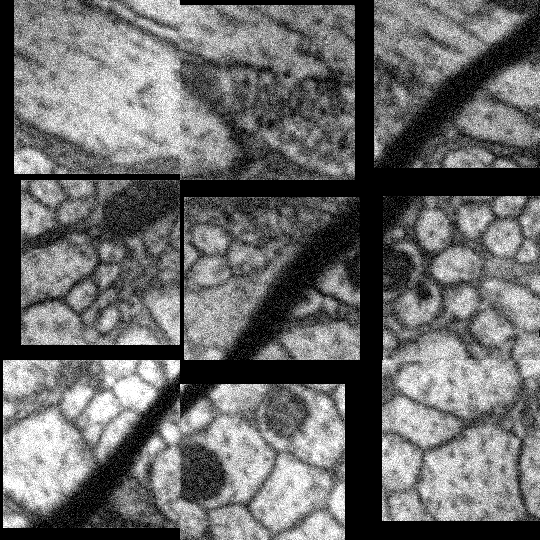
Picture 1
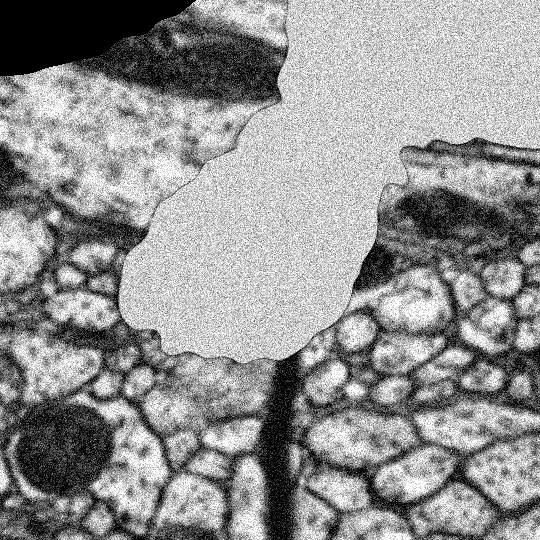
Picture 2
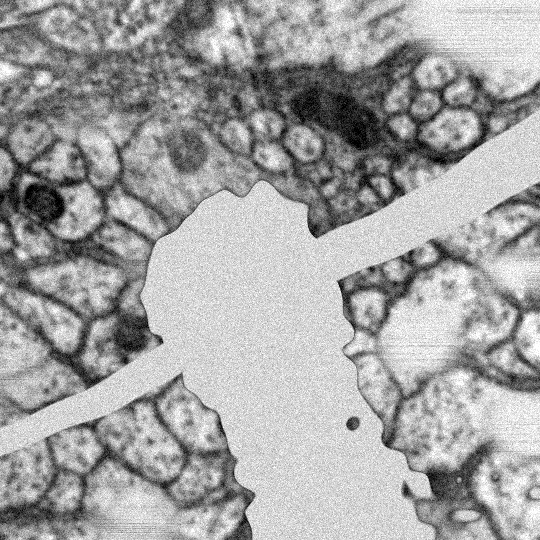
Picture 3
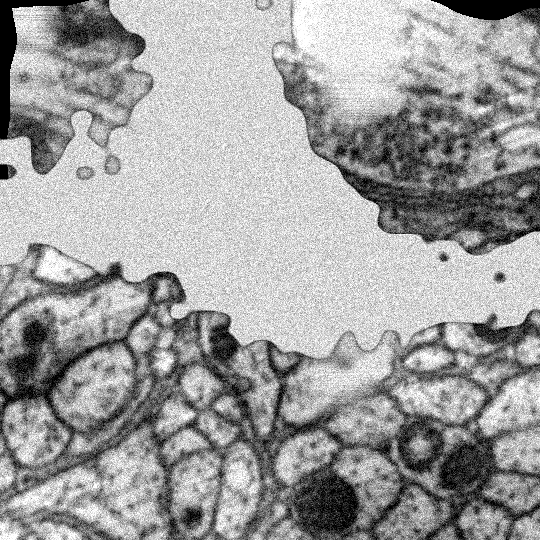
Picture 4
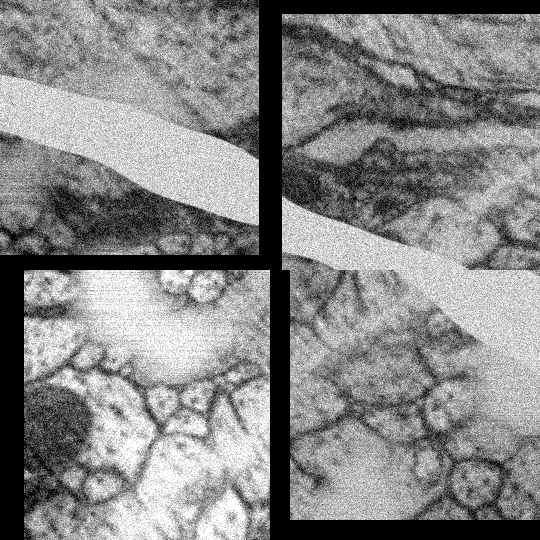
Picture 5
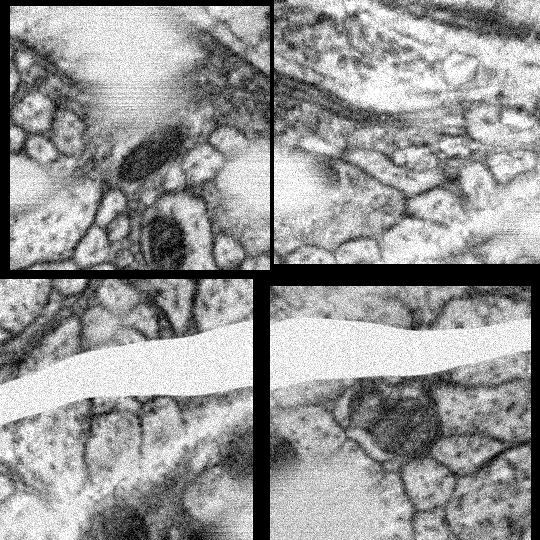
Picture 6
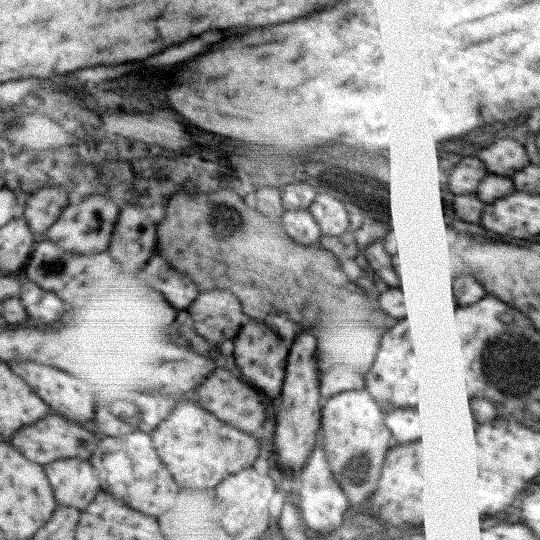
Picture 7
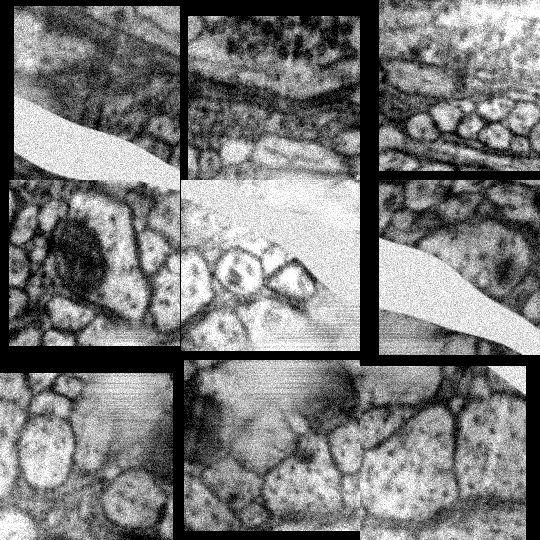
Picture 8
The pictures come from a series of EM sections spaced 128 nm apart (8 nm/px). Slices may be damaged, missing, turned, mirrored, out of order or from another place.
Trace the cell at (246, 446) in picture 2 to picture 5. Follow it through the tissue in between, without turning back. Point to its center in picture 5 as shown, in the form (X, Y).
(195, 397)

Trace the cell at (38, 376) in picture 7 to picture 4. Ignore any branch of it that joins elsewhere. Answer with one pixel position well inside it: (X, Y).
(535, 397)

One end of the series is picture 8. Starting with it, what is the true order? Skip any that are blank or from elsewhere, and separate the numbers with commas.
8, 6, 4, 1, 3, 7, 5, 2

